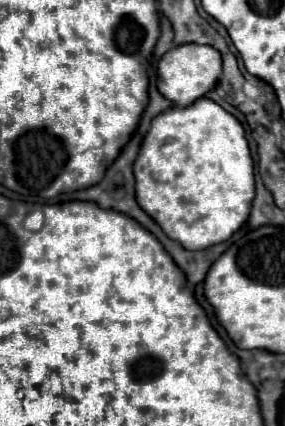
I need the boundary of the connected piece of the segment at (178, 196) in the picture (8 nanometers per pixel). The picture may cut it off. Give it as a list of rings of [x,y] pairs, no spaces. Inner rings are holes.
[[[199,98],[187,108],[169,108],[153,118],[149,132],[141,142],[139,156],[133,164],[135,200],[185,250],[205,250],[225,242],[235,234],[249,216],[255,196],[253,158],[243,132],[243,126],[209,98]]]

